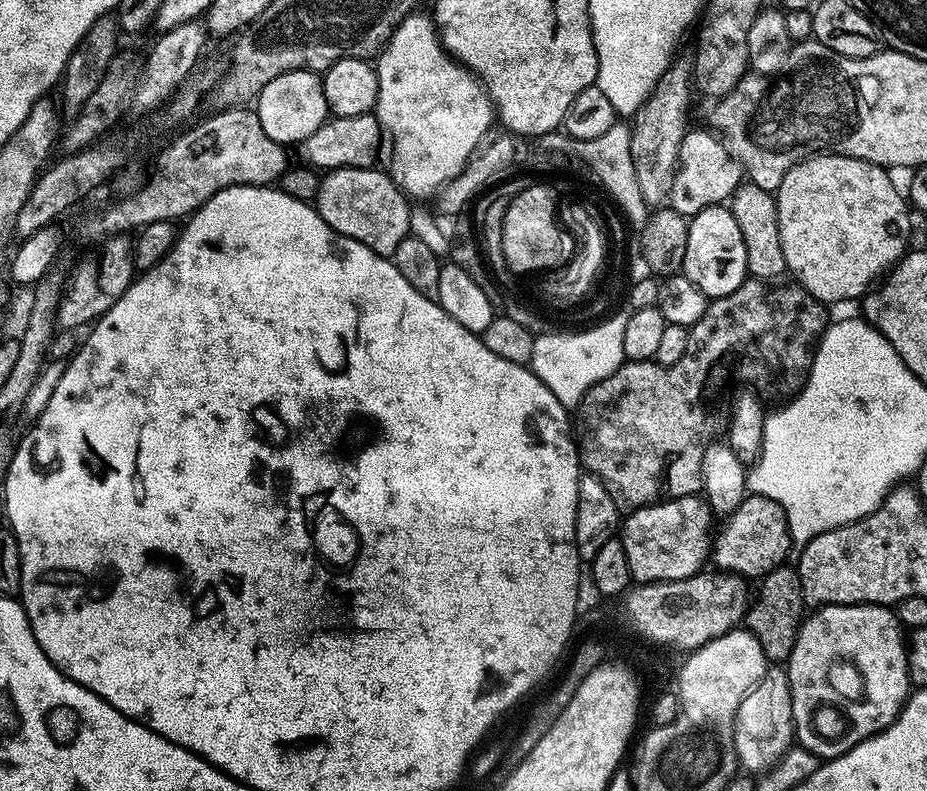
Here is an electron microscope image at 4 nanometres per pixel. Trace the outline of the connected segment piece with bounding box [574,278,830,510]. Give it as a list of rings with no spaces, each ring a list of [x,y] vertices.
[[[749,278],[744,281],[742,286],[738,286],[738,290],[734,290],[734,294],[715,297],[709,303],[708,309],[702,314],[702,318],[698,318],[698,322],[692,325],[688,334],[686,354],[682,354],[682,358],[678,358],[678,362],[667,366],[661,366],[647,360],[625,362],[621,364],[620,369],[613,376],[595,384],[580,399],[580,403],[574,412],[574,439],[578,445],[583,471],[597,476],[603,482],[603,486],[610,494],[610,498],[614,498],[614,502],[624,510],[648,508],[652,504],[661,504],[664,500],[697,495],[704,486],[702,482],[704,450],[715,437],[712,435],[719,428],[721,431],[722,425],[726,420],[725,409],[723,412],[722,409],[716,408],[716,399],[723,394],[724,387],[728,384],[728,376],[741,380],[744,386],[764,398],[767,398],[767,396],[784,396],[783,398],[795,396],[804,387],[804,382],[808,378],[808,371],[812,368],[814,349],[819,345],[820,337],[824,335],[824,330],[830,323],[830,317],[824,312],[827,312],[825,305],[821,304],[819,300],[815,300],[806,289],[792,282],[784,282],[784,290],[776,288],[773,292],[762,292],[762,290],[758,290],[758,280]]]

